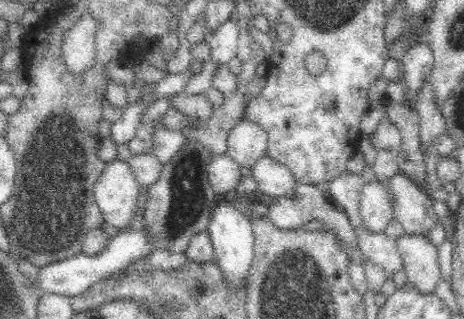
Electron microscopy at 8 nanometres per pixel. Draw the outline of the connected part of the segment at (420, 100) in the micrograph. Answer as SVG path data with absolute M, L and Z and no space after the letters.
M430 77L420 86L411 108L418 112L420 118L420 144L422 144L422 154L426 157L426 147L432 145L434 139L445 132L445 121L436 104Z

